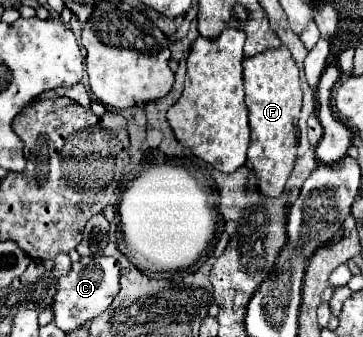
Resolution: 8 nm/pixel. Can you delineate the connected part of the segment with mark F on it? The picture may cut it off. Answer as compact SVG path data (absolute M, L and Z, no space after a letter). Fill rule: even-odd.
M285 46L275 50L265 50L257 56L243 60L243 78L245 78L245 104L249 110L249 128L251 128L251 144L247 150L247 160L253 164L253 170L259 180L259 190L267 198L277 198L287 178L291 176L293 162L297 156L297 118L301 112L301 82L299 82L299 68L293 62L293 56Z

